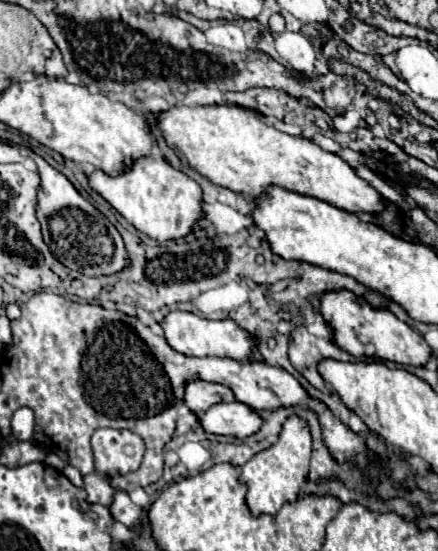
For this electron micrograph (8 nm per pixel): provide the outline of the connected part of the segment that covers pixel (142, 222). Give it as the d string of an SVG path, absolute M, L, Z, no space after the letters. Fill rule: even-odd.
M154 156L136 158L134 164L118 176L106 176L102 170L94 170L88 176L88 182L90 188L98 192L112 208L116 208L136 230L158 242L186 236L194 220L202 216L200 186L184 172L172 168L166 160Z

